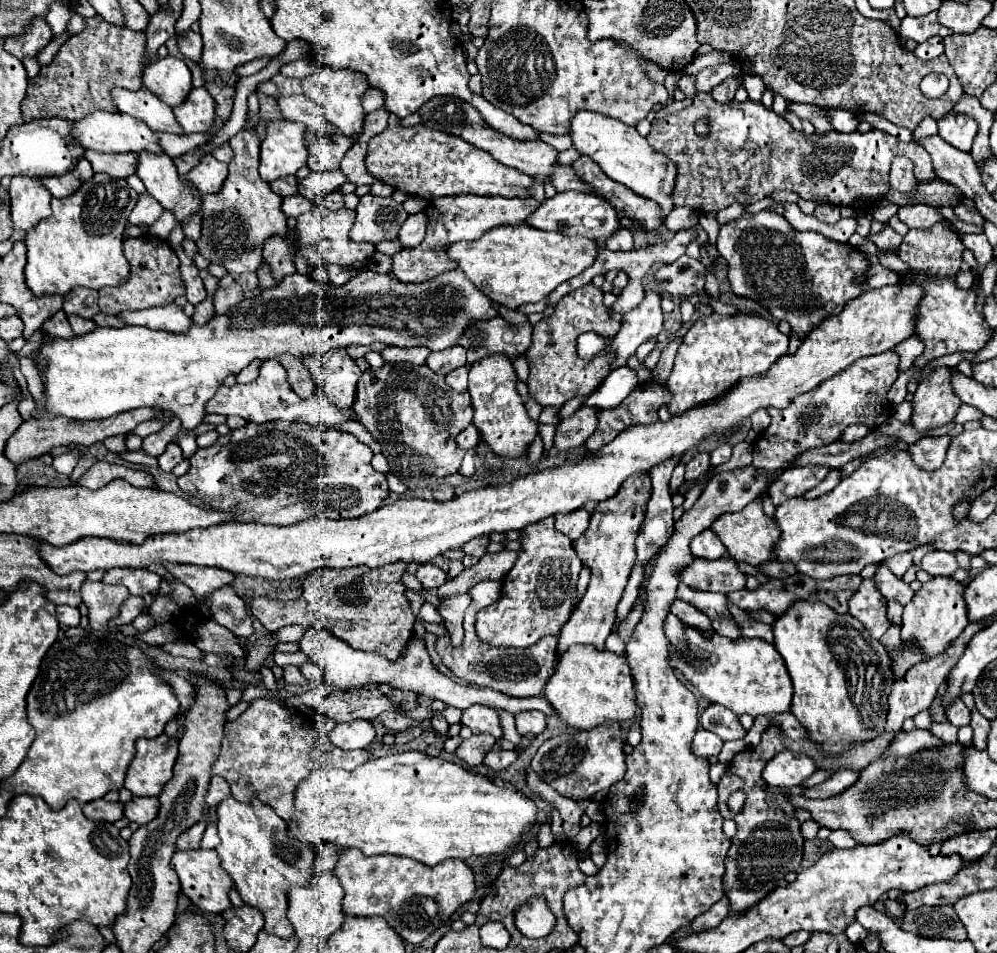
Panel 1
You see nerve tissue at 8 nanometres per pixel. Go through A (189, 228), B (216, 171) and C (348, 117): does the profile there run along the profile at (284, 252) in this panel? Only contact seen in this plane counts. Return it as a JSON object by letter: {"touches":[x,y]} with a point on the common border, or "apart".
{"A":"apart","B":"apart","C":"apart"}

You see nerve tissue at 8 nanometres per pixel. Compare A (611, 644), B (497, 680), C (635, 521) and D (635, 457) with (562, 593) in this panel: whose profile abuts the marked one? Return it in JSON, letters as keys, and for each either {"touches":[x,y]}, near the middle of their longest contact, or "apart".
{"A":"apart","B":{"touches":[503,646]},"C":{"touches":[576,554]},"D":{"touches":[538,521]}}

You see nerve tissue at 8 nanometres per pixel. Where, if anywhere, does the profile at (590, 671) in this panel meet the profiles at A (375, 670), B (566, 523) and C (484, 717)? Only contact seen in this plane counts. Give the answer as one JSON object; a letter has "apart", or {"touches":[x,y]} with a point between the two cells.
{"A":{"touches":[550,704]},"B":"apart","C":"apart"}

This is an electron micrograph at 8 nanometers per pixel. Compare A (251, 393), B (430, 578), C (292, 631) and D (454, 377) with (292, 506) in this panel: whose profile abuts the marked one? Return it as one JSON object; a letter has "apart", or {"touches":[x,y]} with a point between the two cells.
{"A":{"touches":[292,421]},"B":"apart","C":"apart","D":"apart"}

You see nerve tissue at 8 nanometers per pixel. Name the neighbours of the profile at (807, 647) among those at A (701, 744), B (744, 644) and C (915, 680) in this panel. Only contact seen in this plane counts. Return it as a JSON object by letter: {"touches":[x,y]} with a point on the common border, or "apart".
{"A":"apart","B":{"touches":[787,671]},"C":{"touches":[888,705]}}

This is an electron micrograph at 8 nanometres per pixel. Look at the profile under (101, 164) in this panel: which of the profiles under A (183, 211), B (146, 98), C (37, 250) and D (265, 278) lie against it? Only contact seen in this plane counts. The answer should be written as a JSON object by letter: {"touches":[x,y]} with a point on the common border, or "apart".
{"A":{"touches":[137,163]},"B":"apart","C":{"touches":[109,175]},"D":"apart"}

